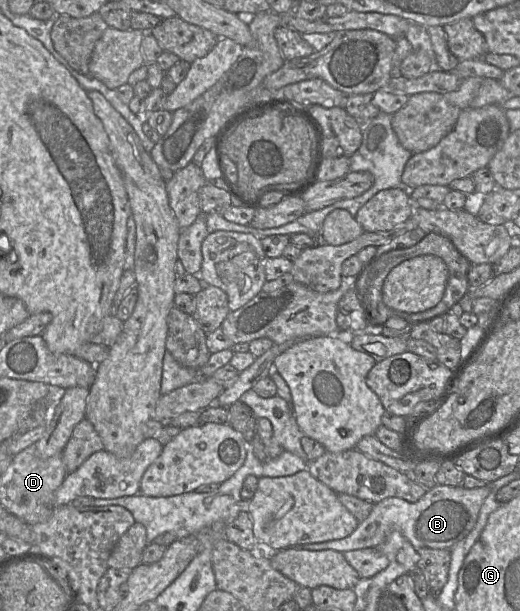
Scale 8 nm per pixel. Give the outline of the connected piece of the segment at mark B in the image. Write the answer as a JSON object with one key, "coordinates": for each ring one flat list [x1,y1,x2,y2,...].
{"coordinates":[[437,484,414,503,399,497,385,498,373,505,366,519,347,537,320,543,296,545,300,550,320,551,331,549,341,553,350,550,375,548,392,531,399,531,416,548,422,547,451,549,464,539,475,527,480,508,490,493,489,485,475,488]]}

